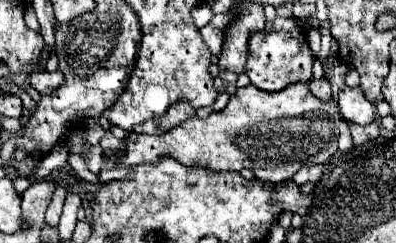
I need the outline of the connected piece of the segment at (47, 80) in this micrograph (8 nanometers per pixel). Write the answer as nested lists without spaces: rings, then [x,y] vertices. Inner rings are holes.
[[[55,71],[55,73],[31,73],[27,75],[27,83],[39,91],[41,95],[49,95],[51,91],[55,91],[61,83],[63,83],[63,73],[61,71]]]

